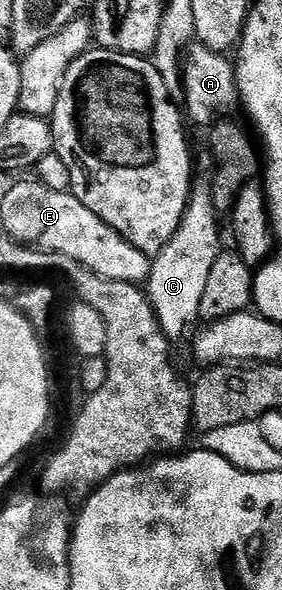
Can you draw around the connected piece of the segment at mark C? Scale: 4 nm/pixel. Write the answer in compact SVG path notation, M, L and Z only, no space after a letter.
M197 179L192 185L192 193L188 195L188 209L184 211L178 230L174 230L174 238L166 242L166 246L152 260L152 269L146 281L146 295L152 303L153 310L160 323L165 337L180 336L188 328L188 323L200 315L200 303L206 281L210 275L210 266L214 266L214 258L222 251L220 245L220 224L218 213L212 197L212 181Z

